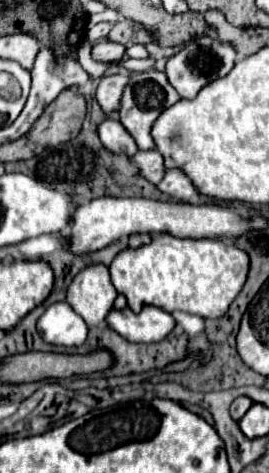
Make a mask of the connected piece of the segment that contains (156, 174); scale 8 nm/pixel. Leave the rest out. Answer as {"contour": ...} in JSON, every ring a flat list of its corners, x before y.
{"contour":[[147,150,147,152,137,152,137,156,131,158,139,166,139,172,153,184,159,184,161,178,165,176,165,164,163,156,157,150]]}

